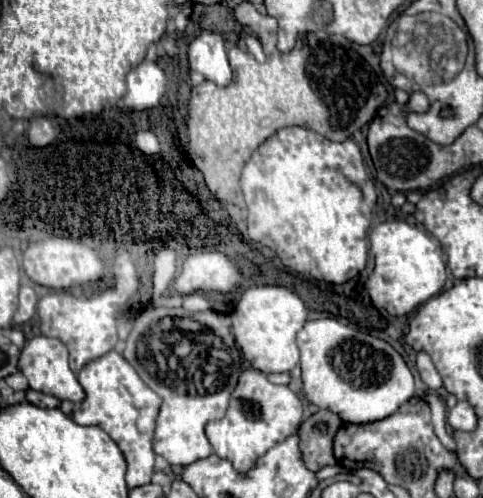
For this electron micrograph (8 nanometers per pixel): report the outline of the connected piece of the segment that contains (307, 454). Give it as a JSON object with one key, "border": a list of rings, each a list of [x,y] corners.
{"border":[[[319,410],[301,424],[299,450],[305,466],[311,472],[319,472],[323,466],[337,464],[333,456],[333,436],[341,424],[343,420],[329,410]]]}

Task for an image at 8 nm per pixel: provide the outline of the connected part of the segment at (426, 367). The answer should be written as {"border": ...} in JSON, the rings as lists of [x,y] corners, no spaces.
{"border":[[[417,352],[417,370],[419,370],[421,380],[423,380],[429,388],[433,388],[433,390],[441,388],[441,376],[437,374],[437,370],[435,370],[431,358],[429,358],[425,352]]]}

